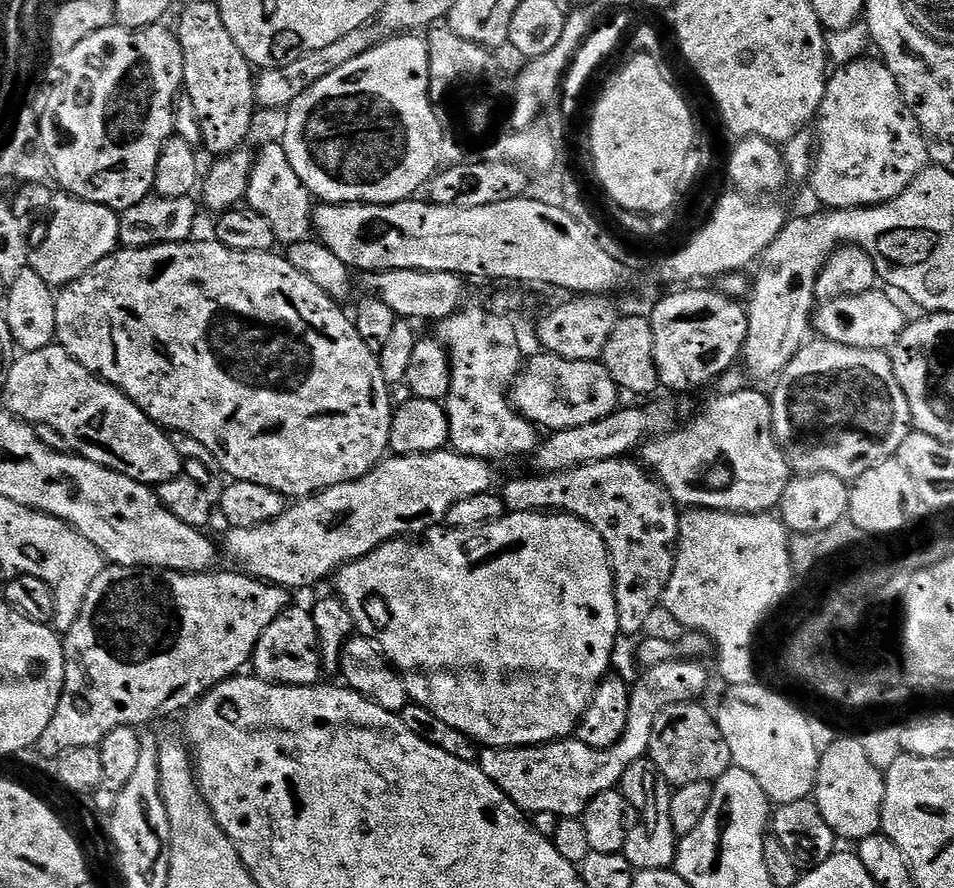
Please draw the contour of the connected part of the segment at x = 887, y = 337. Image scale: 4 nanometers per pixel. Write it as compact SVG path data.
M873 290L866 294L823 301L814 312L815 331L823 339L842 346L854 346L875 352L888 352L895 348L910 320L909 317L904 317L903 310L887 296L887 291L880 291Z

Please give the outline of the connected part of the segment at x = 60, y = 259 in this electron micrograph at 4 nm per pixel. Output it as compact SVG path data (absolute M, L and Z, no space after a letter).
M67 194L53 195L47 204L48 225L44 228L44 237L37 244L35 241L28 253L28 267L38 274L38 278L42 278L42 282L53 286L72 284L82 278L86 270L98 266L102 258L117 251L120 218L114 209Z

